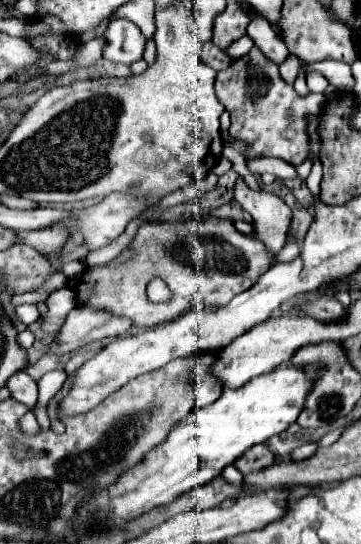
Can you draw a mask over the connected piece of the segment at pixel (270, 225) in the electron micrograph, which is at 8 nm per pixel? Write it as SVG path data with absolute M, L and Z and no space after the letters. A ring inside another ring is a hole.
M241 176L235 182L233 198L253 216L257 230L255 238L263 240L267 250L279 252L285 246L287 226L291 220L291 210L285 206L285 202L273 194L255 192Z

